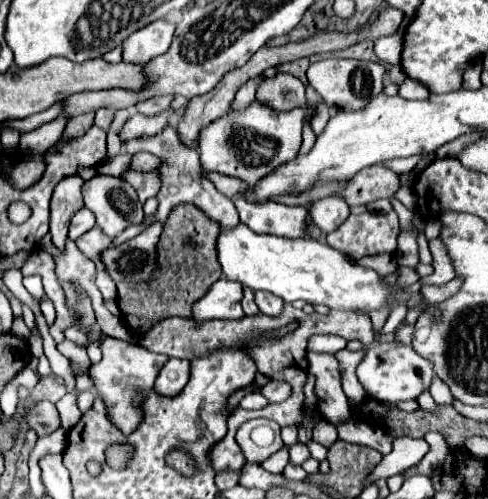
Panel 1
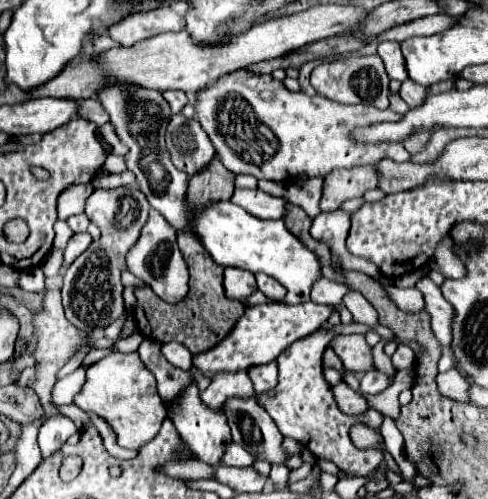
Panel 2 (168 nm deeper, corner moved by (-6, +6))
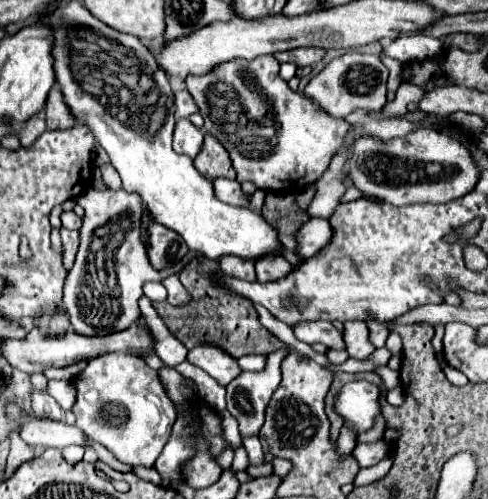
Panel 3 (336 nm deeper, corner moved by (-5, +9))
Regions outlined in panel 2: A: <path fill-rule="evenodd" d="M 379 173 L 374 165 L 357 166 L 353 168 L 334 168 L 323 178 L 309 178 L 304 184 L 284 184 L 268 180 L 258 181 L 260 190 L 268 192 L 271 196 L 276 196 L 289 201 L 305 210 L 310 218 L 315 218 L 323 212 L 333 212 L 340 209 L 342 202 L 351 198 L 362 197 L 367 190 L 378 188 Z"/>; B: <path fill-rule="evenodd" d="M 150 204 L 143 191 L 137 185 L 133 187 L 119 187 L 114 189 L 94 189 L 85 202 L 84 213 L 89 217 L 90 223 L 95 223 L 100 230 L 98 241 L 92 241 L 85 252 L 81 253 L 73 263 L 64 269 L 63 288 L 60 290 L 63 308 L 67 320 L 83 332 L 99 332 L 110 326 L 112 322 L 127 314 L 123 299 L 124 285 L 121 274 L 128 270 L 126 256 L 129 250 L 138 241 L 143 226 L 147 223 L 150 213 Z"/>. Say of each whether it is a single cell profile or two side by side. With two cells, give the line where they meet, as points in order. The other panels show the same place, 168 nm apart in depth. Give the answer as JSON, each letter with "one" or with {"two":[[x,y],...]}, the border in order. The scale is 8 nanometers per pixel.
{"A":{"two":[[323,178],[320,200],[318,202],[320,212]]},"B":"one"}

